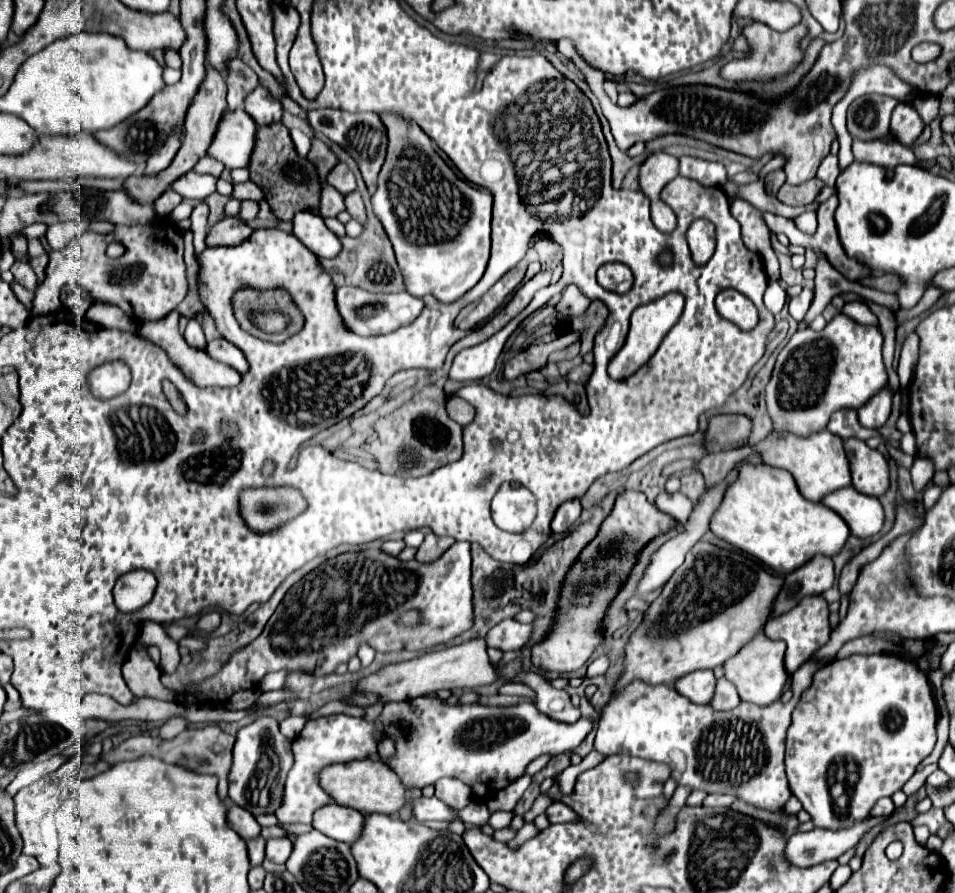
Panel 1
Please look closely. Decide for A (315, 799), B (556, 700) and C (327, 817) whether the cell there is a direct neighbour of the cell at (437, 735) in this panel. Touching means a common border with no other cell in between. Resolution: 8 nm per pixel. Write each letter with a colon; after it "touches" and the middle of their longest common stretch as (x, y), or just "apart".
A: touches (377, 732)
B: touches (555, 719)
C: apart

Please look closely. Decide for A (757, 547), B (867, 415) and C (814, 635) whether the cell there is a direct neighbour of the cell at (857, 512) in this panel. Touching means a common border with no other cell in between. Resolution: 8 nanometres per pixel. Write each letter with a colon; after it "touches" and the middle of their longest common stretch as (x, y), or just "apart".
A: touches (838, 515)
B: apart
C: apart

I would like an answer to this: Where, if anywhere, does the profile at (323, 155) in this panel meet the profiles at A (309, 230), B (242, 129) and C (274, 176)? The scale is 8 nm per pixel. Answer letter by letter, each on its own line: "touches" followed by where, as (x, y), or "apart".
A: apart
B: apart
C: touches (315, 168)

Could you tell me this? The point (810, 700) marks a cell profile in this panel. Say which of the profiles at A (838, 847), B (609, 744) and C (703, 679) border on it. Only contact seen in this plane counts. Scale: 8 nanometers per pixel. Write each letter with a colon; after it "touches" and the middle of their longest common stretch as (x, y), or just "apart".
A: touches (844, 828)
B: touches (788, 728)
C: apart

